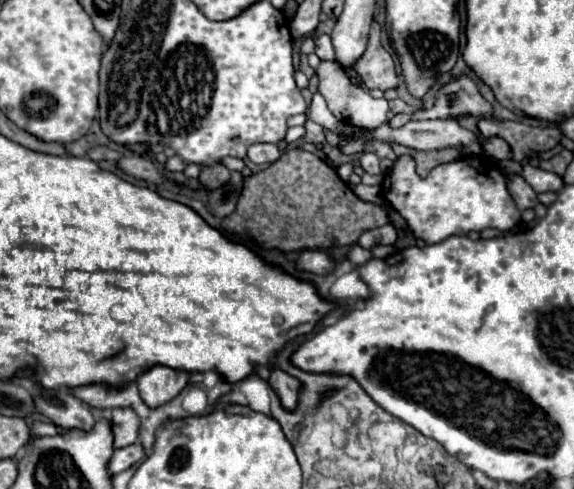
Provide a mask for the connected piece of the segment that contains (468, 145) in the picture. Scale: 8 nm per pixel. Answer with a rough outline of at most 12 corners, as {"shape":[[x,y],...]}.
{"shape":[[408,121],[398,129],[382,125],[372,139],[412,149],[464,145],[478,155],[478,135],[458,121]]}

